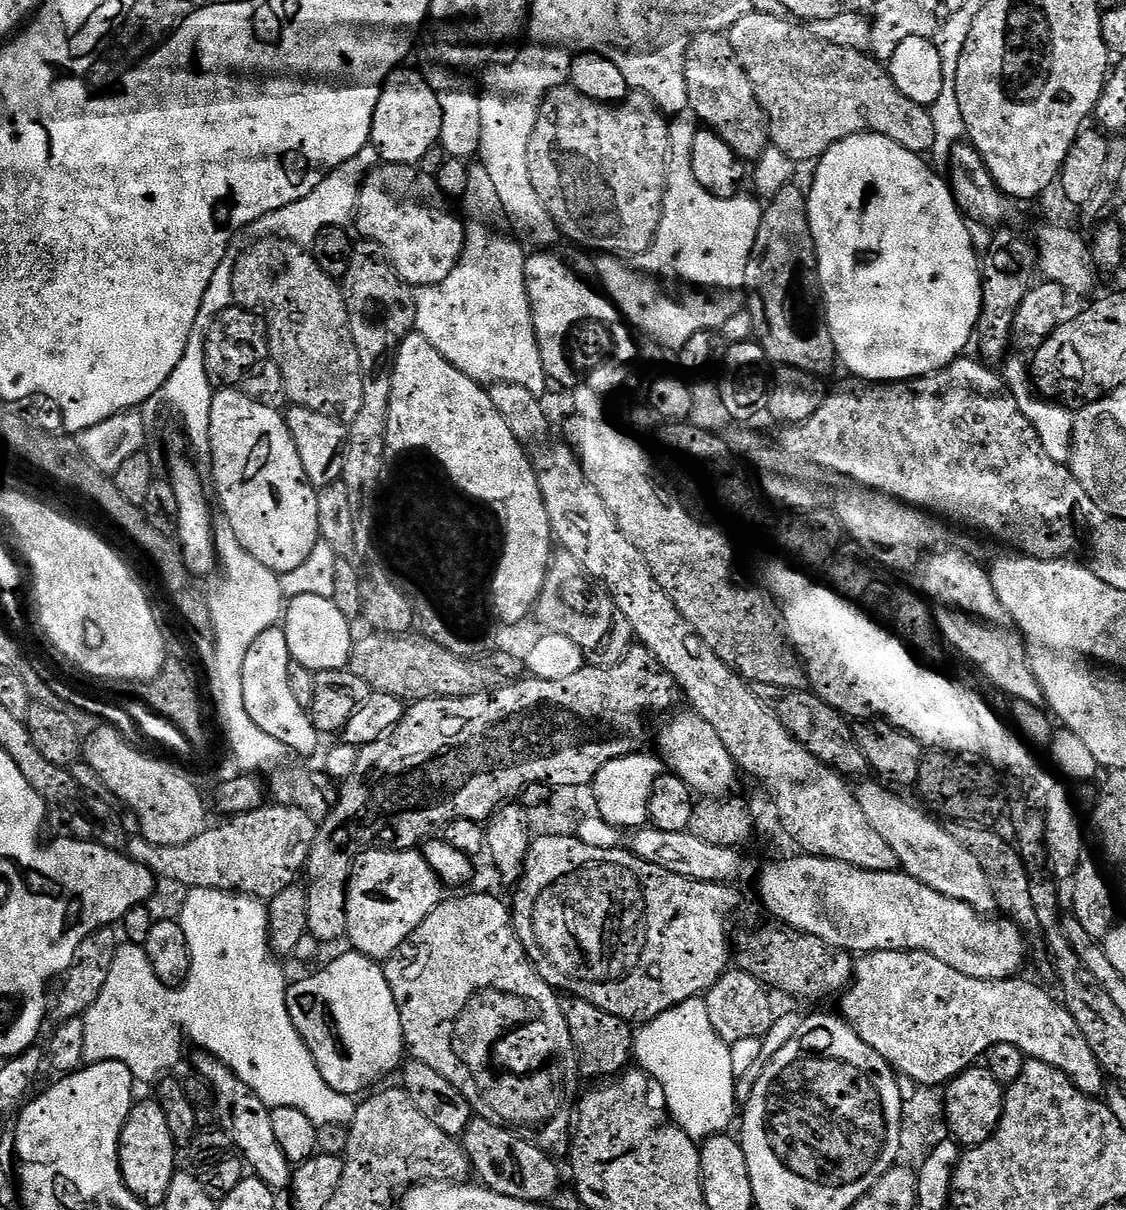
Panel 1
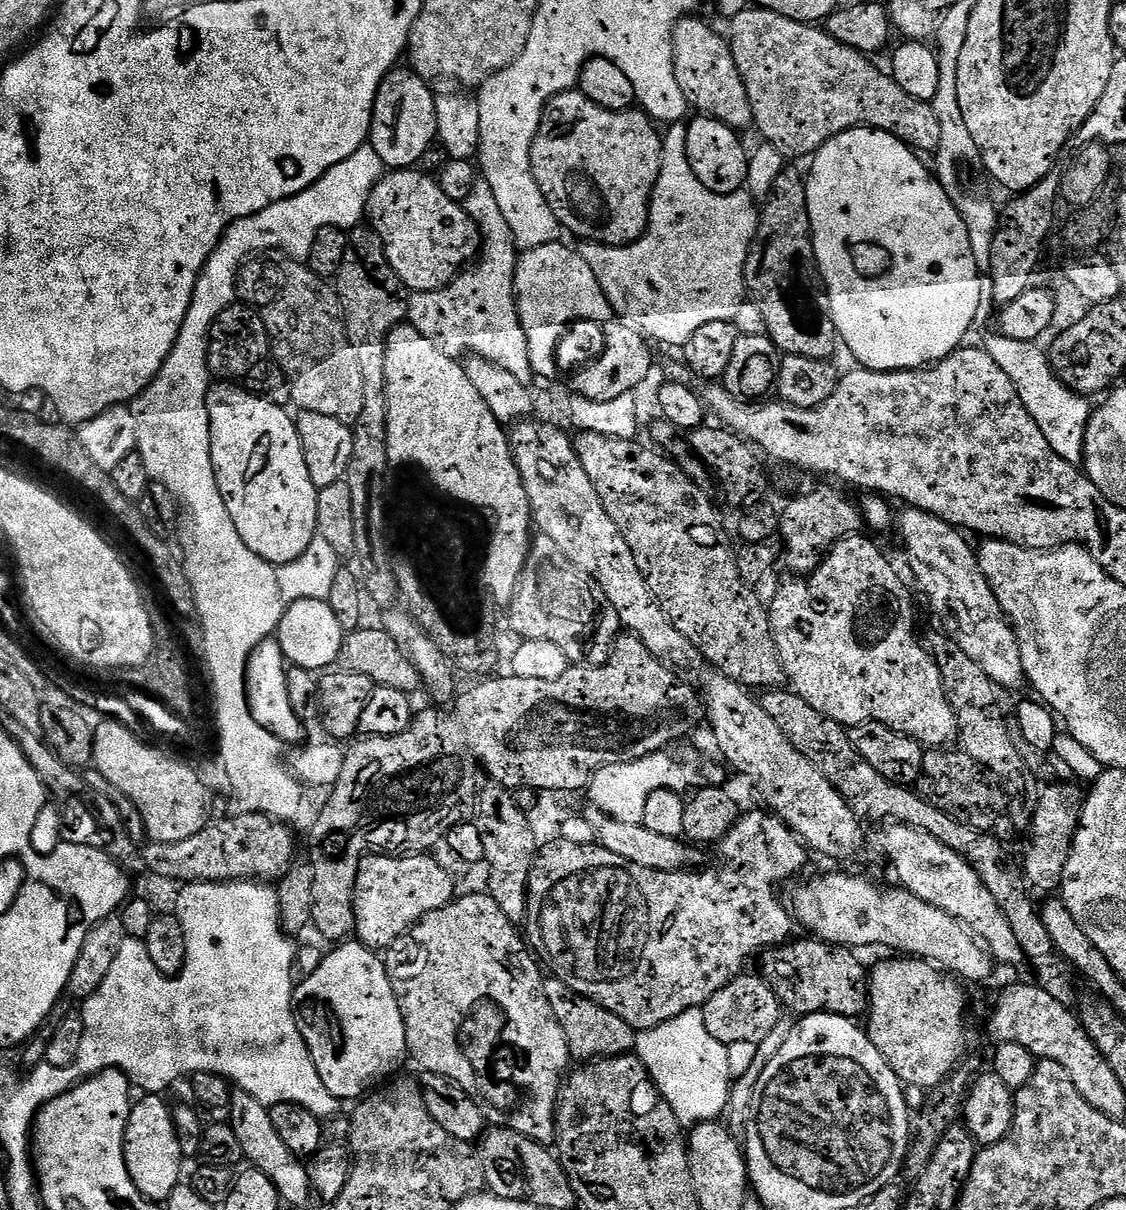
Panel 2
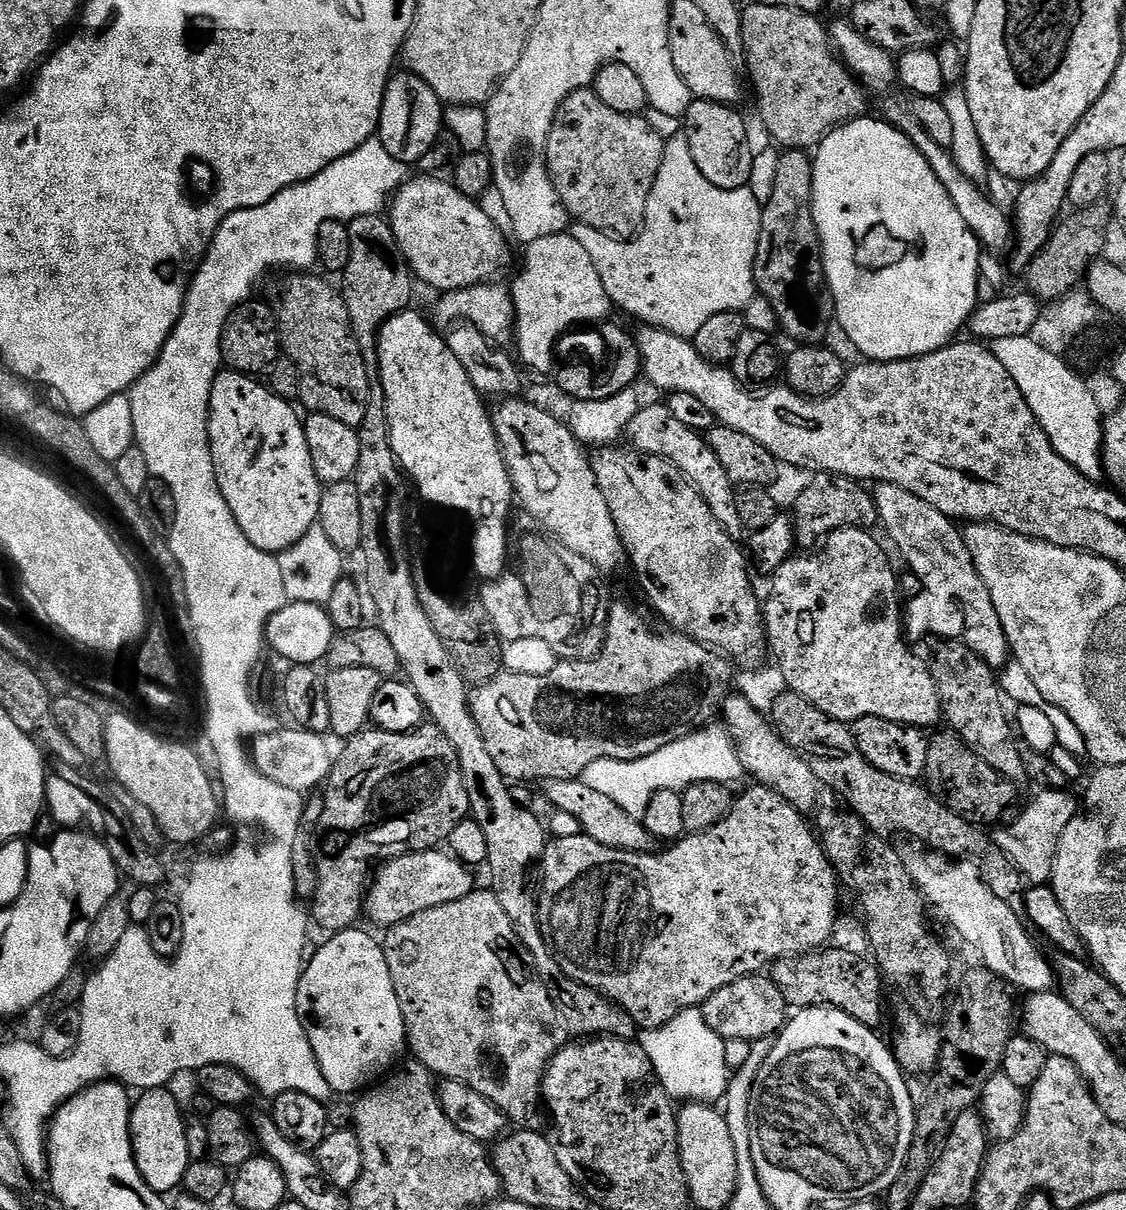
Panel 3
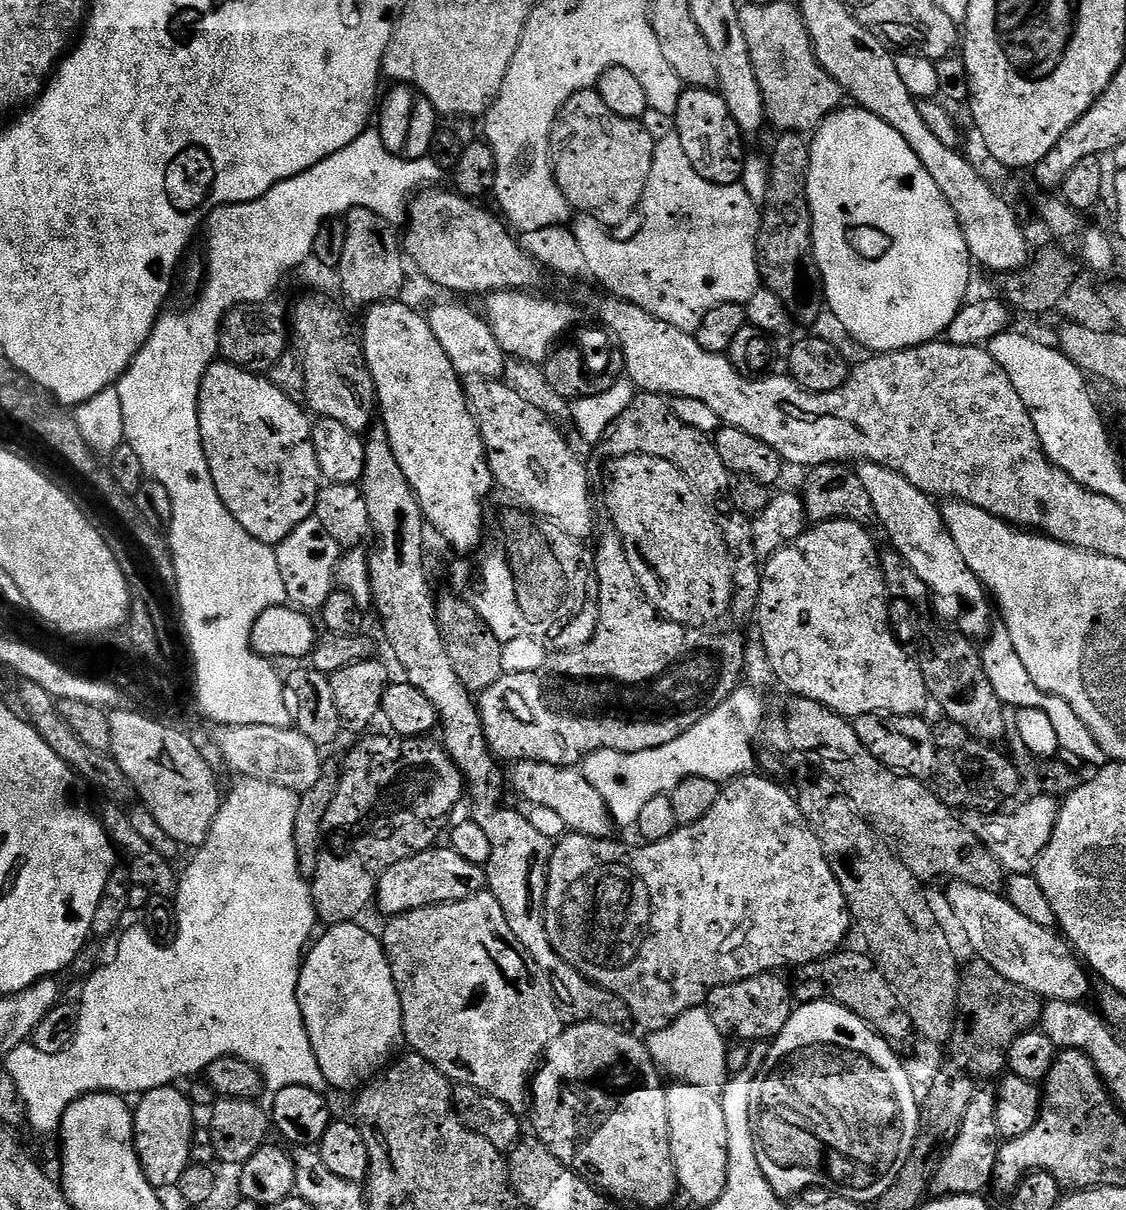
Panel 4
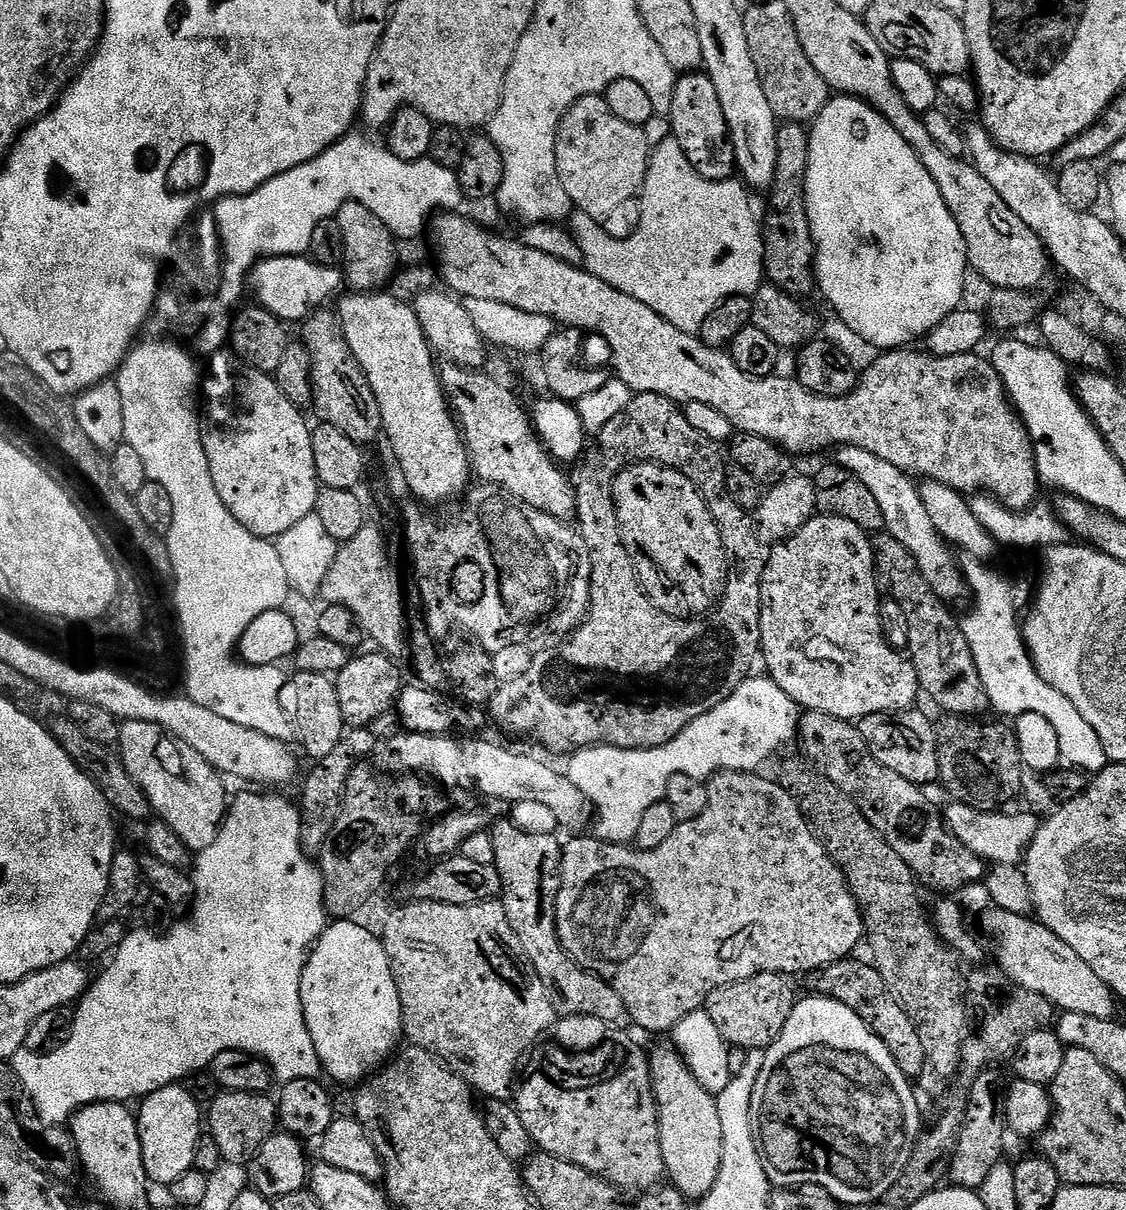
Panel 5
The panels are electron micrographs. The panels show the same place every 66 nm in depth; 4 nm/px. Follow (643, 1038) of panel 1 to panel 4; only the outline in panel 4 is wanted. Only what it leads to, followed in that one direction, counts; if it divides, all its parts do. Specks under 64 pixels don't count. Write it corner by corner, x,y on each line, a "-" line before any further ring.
707,1007
691,1008
660,1032
647,1033
646,1043
657,1065
667,1075
669,1072
673,1081
716,1090
729,1079
726,1068
726,1037
720,1033
718,1026
714,1026

